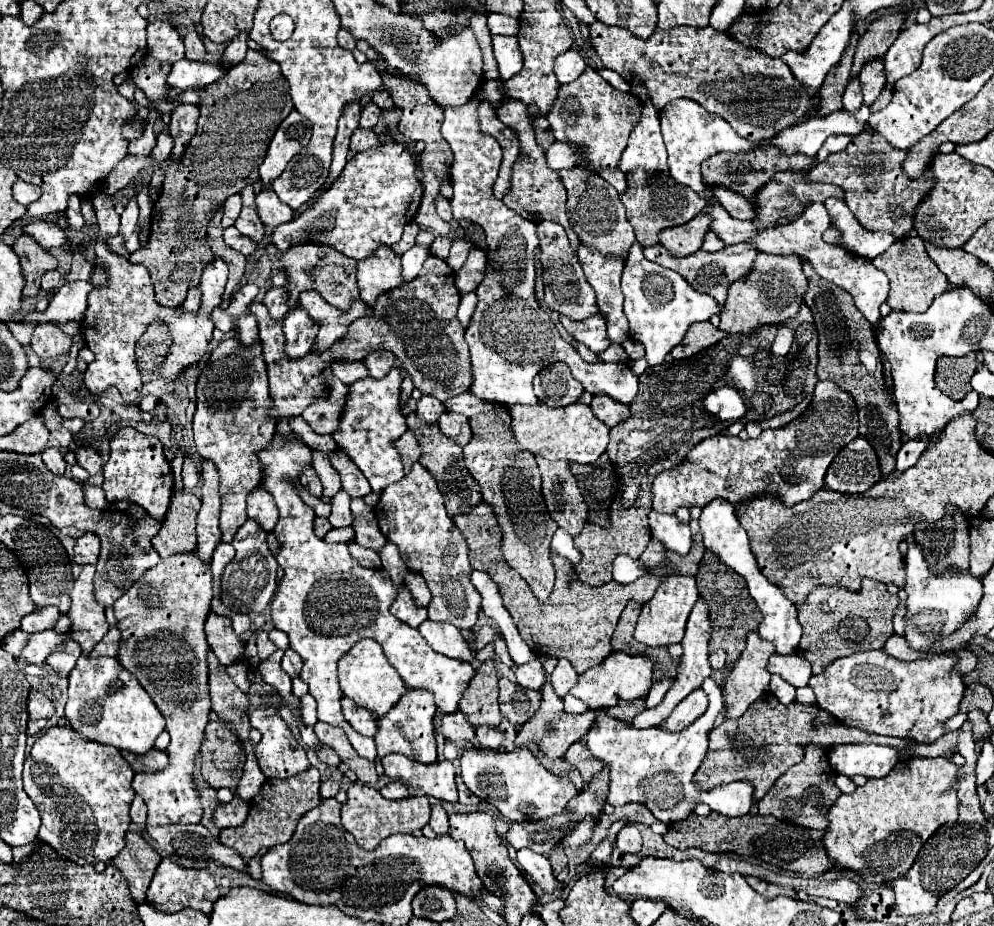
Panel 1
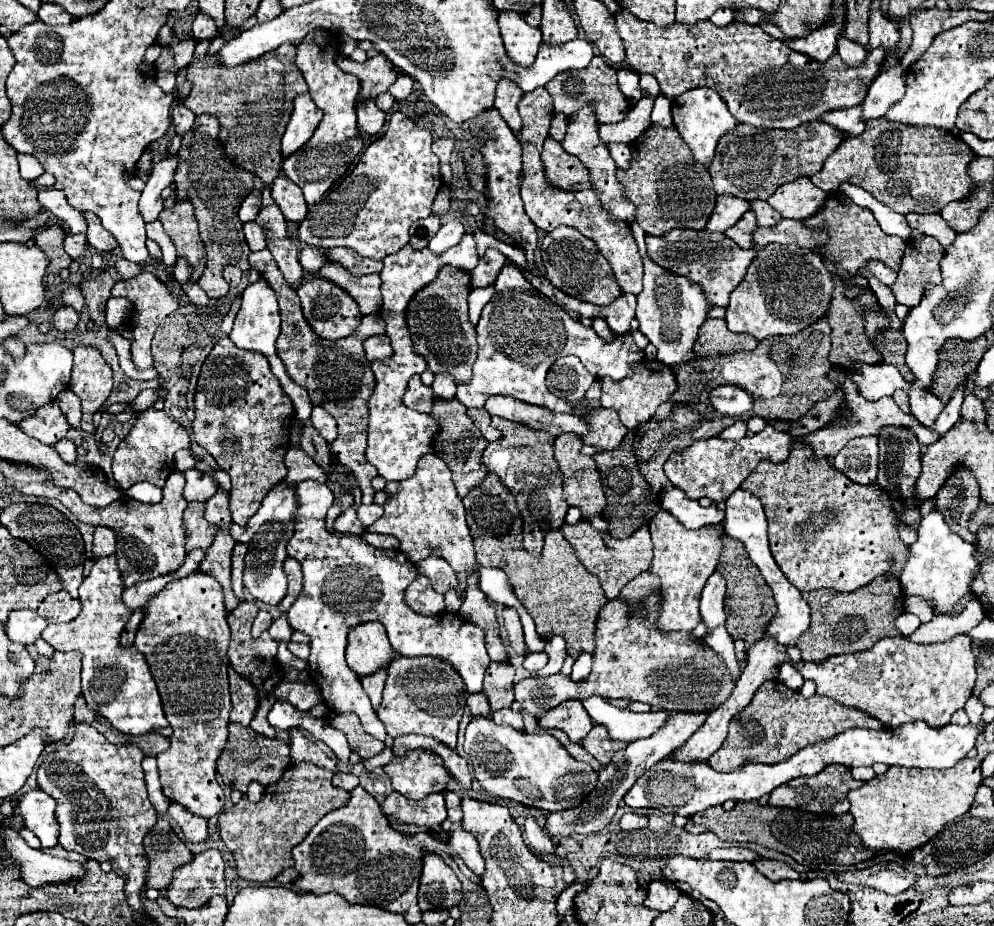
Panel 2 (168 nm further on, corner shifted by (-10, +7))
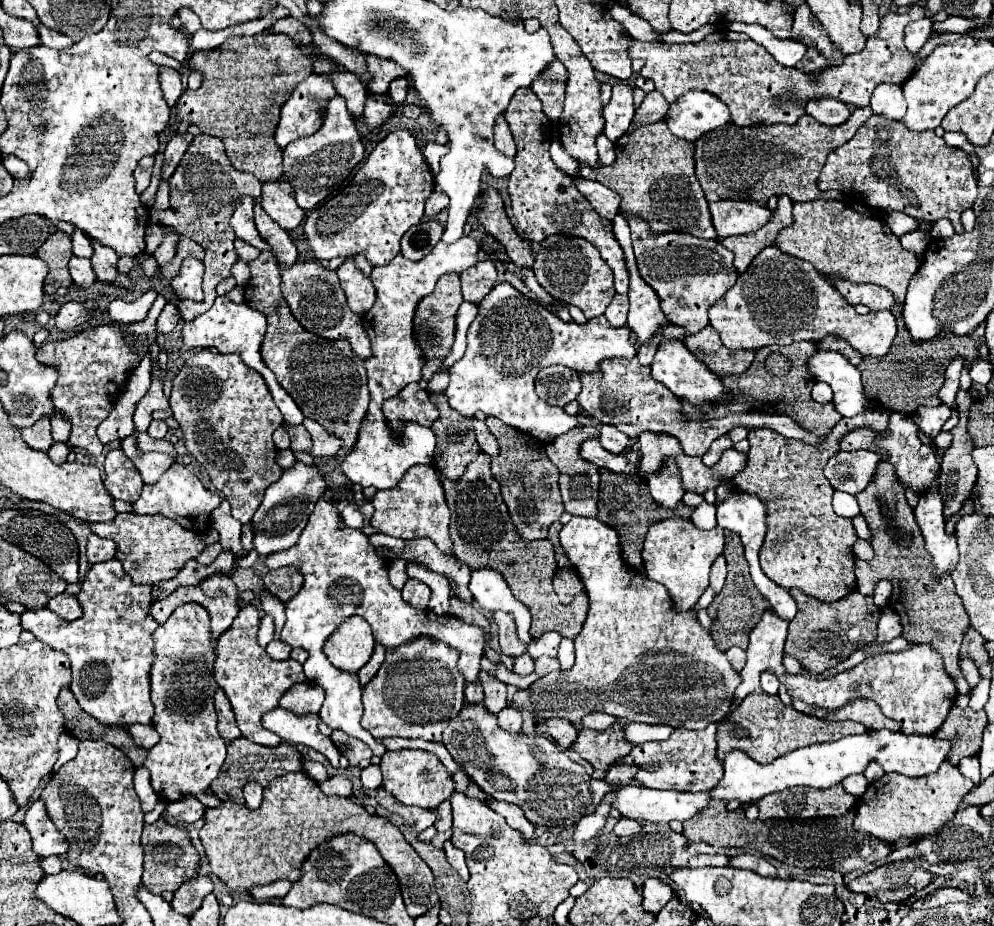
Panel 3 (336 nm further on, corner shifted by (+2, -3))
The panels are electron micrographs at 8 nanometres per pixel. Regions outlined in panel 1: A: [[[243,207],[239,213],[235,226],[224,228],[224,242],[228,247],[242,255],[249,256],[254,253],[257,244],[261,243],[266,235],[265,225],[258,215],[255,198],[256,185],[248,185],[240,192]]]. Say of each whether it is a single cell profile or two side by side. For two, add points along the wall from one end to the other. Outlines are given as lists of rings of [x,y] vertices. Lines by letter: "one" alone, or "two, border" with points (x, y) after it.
A: two, border (235, 226), (245, 235), (256, 244)

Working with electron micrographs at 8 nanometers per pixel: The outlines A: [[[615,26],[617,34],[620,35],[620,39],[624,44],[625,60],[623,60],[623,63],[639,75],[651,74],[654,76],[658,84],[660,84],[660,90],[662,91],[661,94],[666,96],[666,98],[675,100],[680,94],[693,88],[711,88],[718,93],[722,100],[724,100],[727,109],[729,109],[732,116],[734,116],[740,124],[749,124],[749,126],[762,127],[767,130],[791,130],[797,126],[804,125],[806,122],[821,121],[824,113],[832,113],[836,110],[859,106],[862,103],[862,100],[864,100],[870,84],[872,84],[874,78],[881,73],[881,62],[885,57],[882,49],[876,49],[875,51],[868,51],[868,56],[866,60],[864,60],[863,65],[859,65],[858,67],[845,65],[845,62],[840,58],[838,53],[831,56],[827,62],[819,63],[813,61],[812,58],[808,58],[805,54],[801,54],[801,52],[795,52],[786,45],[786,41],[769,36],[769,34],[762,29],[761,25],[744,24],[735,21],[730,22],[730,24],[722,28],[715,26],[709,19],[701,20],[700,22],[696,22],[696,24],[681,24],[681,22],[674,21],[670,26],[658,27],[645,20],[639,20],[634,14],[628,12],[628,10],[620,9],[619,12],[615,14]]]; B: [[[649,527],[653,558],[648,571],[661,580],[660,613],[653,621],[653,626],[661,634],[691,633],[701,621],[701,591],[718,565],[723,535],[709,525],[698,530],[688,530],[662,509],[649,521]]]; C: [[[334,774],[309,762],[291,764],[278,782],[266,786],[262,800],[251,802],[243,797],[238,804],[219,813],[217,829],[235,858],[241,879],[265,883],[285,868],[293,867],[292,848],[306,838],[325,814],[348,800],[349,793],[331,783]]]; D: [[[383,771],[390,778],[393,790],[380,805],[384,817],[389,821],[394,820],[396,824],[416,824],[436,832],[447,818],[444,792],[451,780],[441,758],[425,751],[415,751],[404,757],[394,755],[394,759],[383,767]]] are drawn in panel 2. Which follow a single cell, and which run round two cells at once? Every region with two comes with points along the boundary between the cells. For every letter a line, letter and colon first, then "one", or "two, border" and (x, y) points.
A: one
B: one
C: one
D: two, border (393, 791), (397, 791), (410, 799), (420, 799), (433, 792), (443, 793)

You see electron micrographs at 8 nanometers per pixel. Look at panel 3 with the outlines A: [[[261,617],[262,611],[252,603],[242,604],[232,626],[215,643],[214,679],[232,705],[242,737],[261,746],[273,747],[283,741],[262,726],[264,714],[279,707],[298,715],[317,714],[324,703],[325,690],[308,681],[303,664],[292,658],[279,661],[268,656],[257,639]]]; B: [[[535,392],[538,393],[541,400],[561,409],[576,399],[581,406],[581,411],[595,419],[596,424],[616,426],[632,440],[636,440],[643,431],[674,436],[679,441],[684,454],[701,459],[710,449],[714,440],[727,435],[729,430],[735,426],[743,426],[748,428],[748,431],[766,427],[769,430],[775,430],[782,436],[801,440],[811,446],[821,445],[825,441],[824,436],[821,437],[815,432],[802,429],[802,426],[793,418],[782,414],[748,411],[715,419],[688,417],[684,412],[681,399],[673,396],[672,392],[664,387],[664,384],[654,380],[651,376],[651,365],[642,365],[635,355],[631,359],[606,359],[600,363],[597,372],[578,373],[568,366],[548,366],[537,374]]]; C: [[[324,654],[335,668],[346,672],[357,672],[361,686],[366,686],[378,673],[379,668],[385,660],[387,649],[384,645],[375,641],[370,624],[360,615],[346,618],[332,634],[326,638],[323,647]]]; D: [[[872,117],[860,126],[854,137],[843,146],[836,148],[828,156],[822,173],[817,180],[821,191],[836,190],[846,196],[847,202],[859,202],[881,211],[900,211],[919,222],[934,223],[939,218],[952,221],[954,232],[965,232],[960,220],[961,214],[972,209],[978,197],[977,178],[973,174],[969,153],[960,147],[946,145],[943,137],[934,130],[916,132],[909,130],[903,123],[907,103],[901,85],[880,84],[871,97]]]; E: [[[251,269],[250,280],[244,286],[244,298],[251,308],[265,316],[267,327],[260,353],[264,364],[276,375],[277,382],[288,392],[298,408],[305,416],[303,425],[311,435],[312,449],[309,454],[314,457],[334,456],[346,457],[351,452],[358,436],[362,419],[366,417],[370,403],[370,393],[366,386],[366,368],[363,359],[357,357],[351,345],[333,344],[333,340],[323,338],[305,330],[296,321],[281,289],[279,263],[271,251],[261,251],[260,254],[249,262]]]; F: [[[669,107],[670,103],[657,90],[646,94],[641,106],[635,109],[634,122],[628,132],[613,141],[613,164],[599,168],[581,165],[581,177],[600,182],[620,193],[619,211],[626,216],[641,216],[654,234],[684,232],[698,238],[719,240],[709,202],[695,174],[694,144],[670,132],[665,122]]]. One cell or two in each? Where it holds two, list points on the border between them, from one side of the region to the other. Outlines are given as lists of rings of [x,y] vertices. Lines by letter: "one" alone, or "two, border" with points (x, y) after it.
A: two, border (309, 681), (295, 684), (279, 700), (279, 706)
B: two, border (579, 373), (581, 385), (576, 398)
C: two, border (377, 643), (373, 647), (370, 657), (358, 672)
D: two, border (873, 115), (882, 114), (901, 121)
E: two, border (305, 418), (314, 419), (342, 441), (337, 454)
F: two, border (664, 119), (657, 119), (651, 123), (644, 124), (633, 122)

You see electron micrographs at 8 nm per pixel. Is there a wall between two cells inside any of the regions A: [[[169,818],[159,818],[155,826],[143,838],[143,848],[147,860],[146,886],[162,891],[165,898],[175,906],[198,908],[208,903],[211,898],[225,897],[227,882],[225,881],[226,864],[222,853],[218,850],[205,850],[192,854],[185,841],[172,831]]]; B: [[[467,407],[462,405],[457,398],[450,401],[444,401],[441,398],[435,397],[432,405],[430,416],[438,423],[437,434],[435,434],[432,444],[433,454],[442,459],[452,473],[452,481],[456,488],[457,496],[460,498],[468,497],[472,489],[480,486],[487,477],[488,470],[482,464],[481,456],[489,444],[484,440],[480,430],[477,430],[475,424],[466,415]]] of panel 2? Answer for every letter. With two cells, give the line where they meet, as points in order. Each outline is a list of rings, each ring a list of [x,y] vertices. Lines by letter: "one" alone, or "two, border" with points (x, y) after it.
A: two, border (193, 854), (189, 861), (183, 863), (172, 874), (171, 879), (162, 891)
B: one

